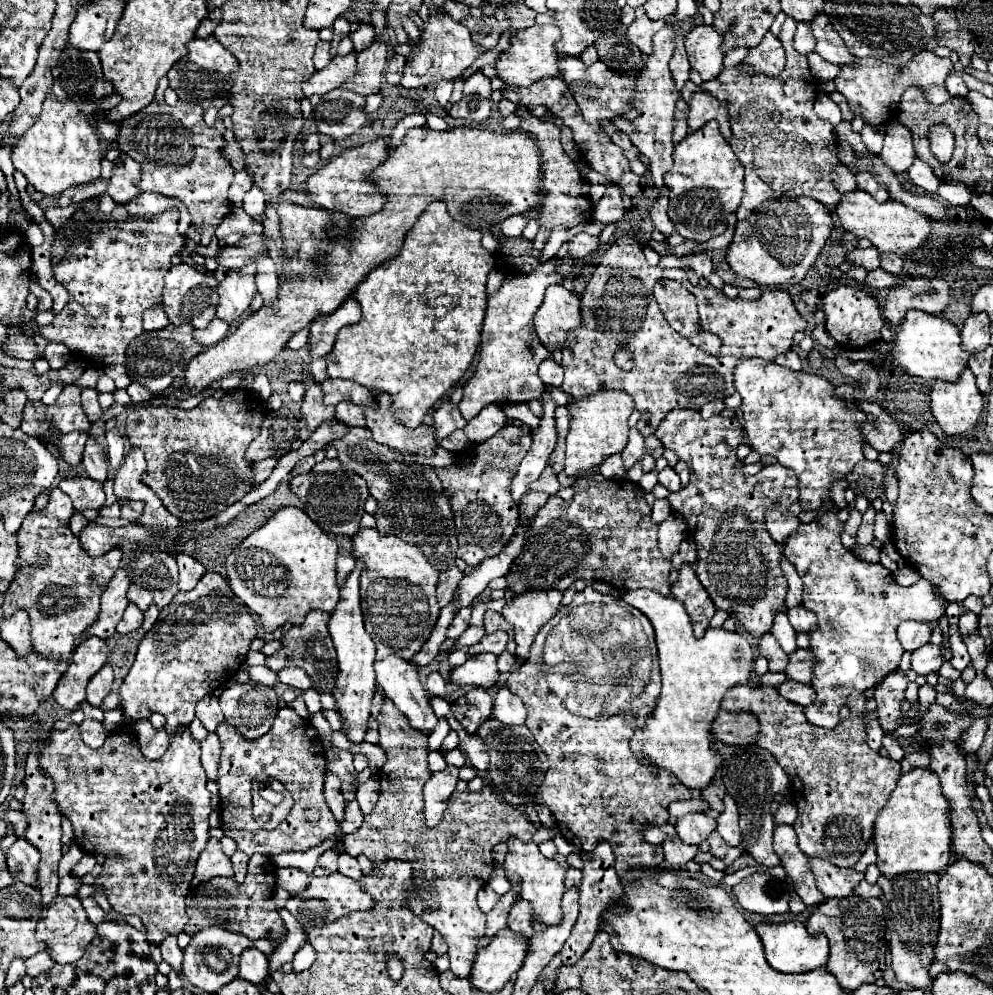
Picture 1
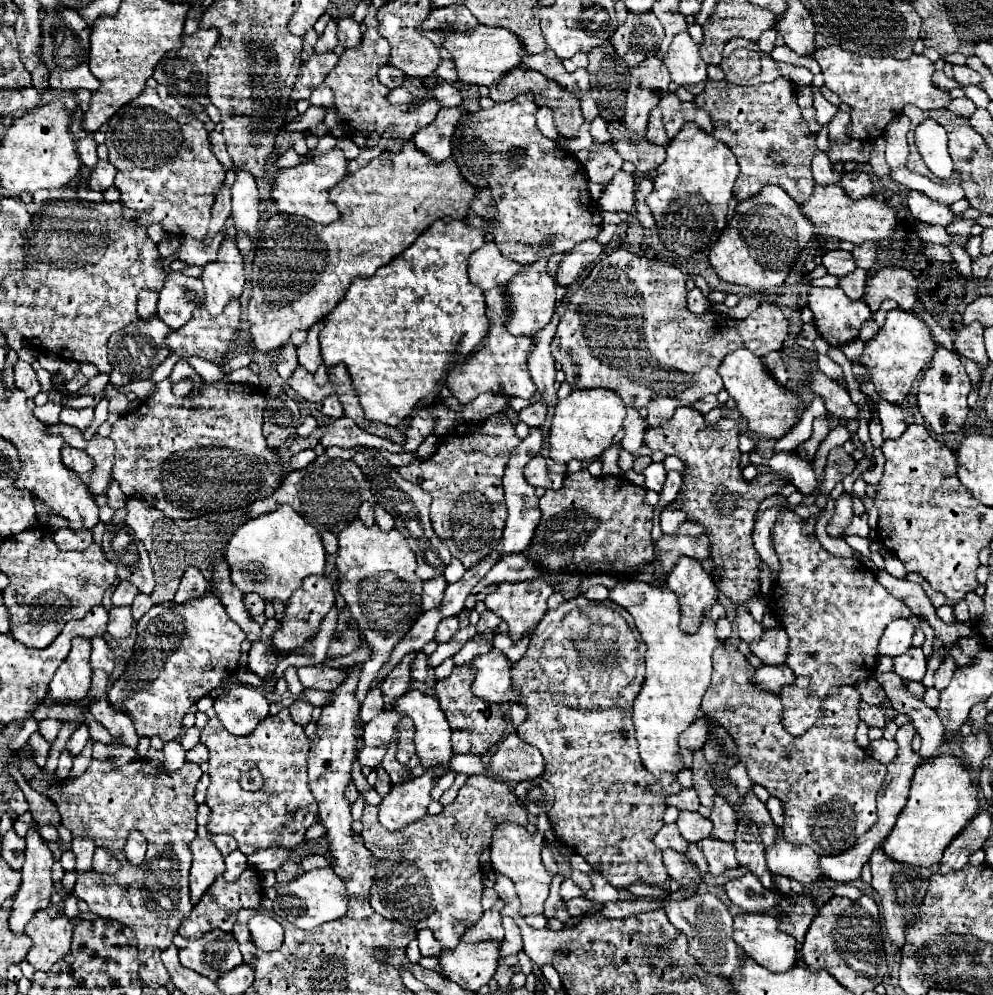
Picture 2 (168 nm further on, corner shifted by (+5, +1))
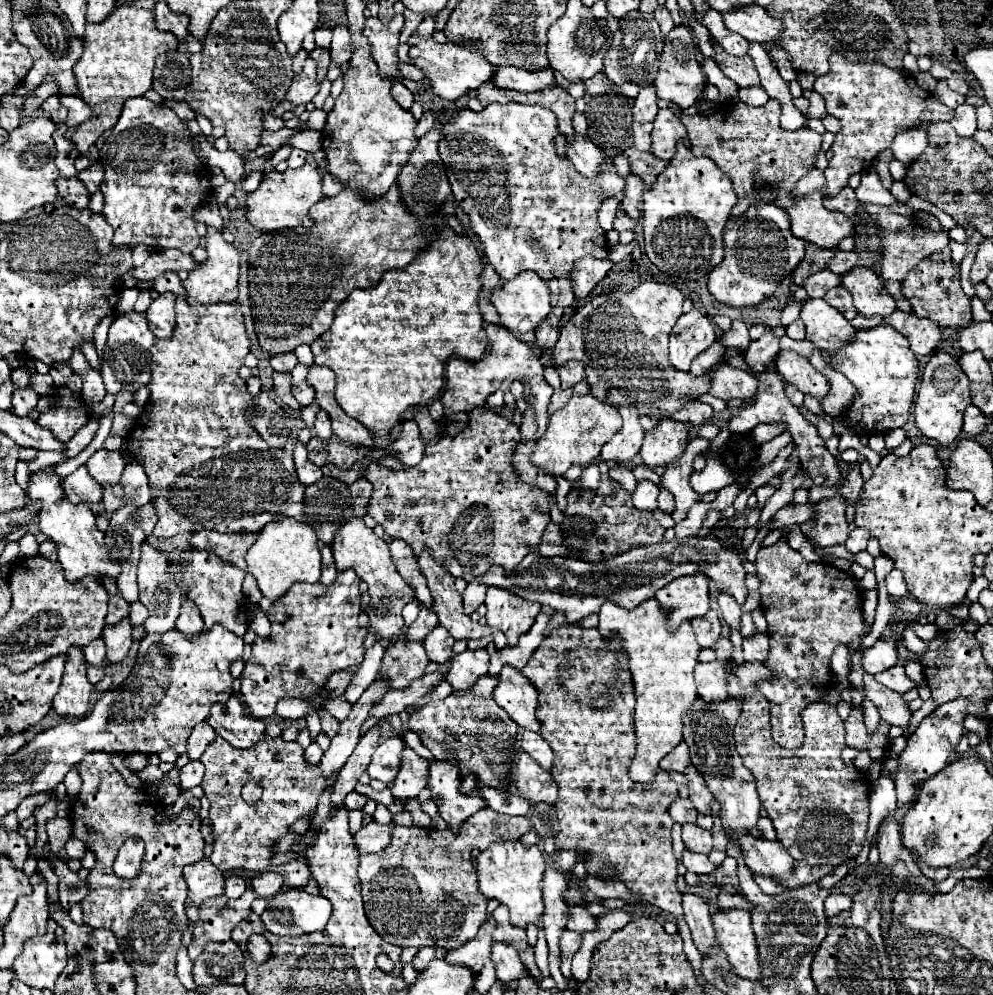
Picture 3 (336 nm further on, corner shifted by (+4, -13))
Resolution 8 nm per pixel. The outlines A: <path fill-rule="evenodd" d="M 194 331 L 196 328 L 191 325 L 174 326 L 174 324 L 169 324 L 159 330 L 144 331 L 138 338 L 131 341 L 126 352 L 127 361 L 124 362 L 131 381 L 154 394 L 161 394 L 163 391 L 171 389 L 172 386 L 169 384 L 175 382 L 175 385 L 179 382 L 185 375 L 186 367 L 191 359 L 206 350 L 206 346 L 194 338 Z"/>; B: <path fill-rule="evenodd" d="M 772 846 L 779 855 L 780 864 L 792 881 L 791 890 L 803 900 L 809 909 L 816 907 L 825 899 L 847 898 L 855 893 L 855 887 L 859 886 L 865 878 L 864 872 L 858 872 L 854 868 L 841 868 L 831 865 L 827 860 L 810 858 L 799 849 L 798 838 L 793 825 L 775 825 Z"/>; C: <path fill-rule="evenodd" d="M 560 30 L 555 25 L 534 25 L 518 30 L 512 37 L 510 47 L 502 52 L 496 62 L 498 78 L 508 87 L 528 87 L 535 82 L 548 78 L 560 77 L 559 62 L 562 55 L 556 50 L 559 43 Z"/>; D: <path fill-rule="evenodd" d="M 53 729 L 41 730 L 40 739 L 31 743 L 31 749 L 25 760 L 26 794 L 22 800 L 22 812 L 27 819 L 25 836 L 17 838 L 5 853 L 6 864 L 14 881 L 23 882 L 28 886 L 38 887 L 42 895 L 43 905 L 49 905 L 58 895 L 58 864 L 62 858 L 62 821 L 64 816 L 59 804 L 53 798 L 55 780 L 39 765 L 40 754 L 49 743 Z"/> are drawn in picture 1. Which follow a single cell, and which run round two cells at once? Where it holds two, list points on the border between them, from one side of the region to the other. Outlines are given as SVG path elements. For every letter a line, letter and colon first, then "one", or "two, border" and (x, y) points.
A: one
B: two, border (810, 858), (809, 864), (811, 873), (814, 876), (815, 885), (825, 898)
C: one
D: two, border (24, 836), (38, 851), (38, 886)

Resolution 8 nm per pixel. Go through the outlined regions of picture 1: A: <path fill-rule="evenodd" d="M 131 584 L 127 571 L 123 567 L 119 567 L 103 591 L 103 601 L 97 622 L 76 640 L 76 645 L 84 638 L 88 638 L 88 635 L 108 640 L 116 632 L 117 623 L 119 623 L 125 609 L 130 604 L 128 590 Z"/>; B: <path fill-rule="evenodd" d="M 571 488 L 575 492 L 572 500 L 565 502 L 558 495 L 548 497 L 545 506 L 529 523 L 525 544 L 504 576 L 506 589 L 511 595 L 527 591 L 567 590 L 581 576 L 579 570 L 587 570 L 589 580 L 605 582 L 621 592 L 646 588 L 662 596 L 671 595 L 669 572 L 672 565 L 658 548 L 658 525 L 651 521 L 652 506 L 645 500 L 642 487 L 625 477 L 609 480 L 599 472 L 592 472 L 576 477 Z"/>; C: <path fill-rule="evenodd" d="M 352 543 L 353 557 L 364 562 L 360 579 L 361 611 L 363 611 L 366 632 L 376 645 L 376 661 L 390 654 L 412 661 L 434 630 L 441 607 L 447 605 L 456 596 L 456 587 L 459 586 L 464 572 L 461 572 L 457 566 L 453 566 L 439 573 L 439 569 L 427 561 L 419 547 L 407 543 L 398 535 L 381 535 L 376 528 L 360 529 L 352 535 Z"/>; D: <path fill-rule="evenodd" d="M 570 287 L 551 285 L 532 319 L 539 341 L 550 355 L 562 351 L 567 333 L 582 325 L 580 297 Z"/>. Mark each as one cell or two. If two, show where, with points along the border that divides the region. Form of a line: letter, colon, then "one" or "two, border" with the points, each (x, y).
A: one
B: one
C: two, border (440, 573), (437, 578), (435, 592), (438, 603), (441, 606)
D: one

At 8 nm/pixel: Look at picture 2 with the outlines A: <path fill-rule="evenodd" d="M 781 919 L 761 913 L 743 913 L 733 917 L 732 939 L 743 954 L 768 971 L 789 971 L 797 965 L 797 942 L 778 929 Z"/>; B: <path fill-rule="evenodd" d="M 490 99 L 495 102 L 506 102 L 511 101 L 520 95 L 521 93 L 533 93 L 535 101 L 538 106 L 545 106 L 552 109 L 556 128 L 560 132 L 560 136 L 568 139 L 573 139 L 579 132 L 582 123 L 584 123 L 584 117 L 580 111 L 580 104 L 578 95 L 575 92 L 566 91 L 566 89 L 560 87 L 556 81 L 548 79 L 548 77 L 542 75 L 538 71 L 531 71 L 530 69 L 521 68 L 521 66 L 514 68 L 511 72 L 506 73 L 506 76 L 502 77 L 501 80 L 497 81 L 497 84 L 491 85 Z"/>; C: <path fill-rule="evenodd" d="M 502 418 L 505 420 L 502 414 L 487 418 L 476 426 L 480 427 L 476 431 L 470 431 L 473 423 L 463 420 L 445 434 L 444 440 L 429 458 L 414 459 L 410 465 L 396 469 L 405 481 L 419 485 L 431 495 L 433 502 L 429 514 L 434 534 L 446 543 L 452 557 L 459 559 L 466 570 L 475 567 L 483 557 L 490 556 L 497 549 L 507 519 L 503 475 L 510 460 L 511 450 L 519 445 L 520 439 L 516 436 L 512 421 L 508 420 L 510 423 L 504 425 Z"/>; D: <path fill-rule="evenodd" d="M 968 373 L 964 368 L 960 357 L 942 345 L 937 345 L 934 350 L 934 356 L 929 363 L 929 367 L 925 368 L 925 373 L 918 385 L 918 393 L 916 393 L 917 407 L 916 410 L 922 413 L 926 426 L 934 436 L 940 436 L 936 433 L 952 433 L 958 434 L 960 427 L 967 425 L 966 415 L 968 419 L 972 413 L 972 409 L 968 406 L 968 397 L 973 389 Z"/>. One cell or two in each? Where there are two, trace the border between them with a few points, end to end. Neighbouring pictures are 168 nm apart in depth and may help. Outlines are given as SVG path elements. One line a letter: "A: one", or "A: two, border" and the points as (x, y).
A: one
B: one
C: one
D: one

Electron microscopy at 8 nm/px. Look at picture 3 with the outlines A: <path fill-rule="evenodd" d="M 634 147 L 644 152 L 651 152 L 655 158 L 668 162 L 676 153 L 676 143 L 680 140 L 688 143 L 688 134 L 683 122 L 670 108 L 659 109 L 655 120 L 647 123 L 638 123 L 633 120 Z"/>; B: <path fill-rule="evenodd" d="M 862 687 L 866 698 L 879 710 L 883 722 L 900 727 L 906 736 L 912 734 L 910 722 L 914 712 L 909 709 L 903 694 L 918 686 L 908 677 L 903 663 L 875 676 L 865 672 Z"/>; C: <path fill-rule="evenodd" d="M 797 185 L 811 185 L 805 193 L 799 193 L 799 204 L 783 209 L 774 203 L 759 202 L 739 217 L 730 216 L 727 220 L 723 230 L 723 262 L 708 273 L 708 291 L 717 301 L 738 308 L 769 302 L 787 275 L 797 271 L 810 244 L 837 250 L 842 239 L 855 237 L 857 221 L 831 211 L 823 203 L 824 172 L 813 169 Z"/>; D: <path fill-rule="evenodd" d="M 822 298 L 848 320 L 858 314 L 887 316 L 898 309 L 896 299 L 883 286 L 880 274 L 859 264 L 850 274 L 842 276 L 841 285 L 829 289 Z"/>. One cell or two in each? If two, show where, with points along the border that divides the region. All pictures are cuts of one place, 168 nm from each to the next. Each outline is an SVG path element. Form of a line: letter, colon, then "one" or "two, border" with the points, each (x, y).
A: two, border (652, 122), (650, 137), (650, 151)
B: two, border (874, 676), (877, 681), (902, 694)
C: two, border (786, 209), (790, 230), (809, 244)
D: two, border (842, 283), (850, 294), (852, 305), (858, 313)

